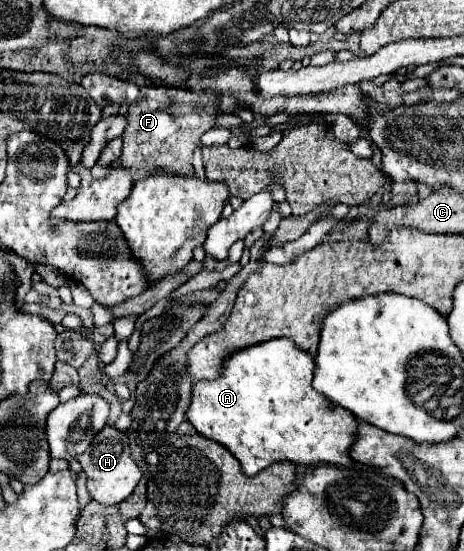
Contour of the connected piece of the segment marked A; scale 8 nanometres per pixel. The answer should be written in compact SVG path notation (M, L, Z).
M286 337L250 345L228 355L214 381L194 383L186 419L200 435L232 451L250 477L280 459L302 465L348 465L356 417L314 391L312 371L312 355Z

